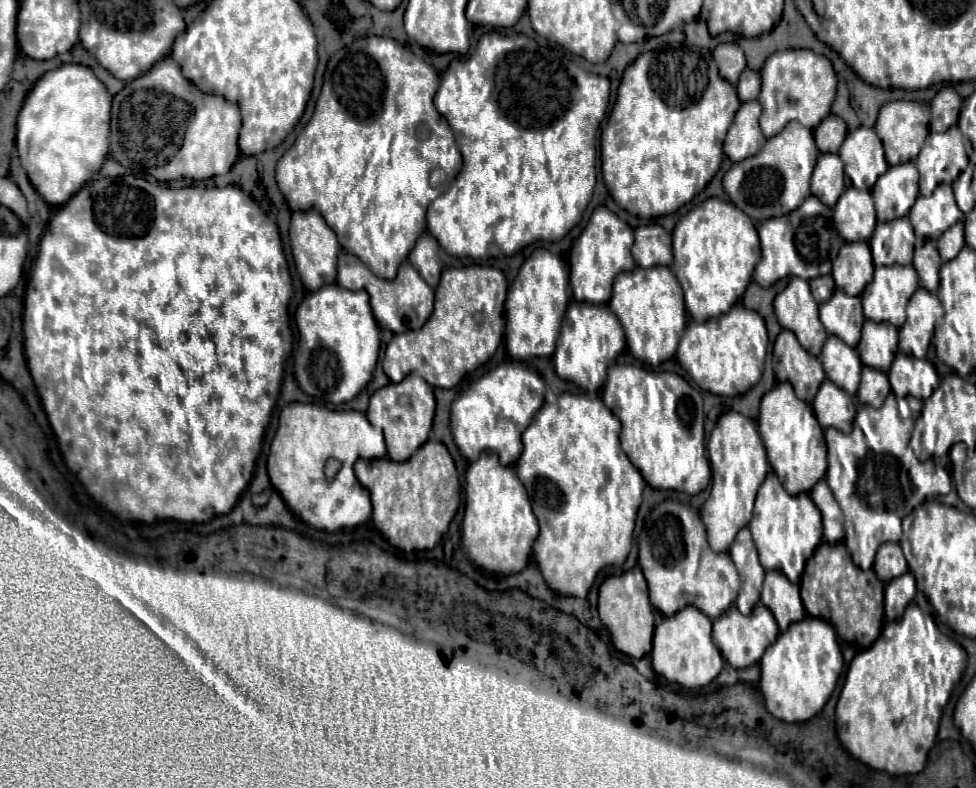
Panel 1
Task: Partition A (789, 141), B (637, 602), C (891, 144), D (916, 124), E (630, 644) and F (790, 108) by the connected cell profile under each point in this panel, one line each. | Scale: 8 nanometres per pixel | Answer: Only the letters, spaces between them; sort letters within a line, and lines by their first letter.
A
B E
C D
F

